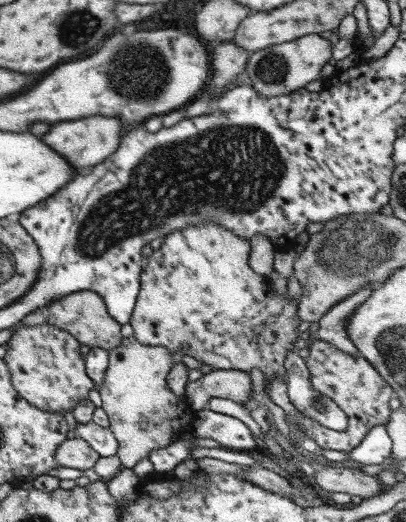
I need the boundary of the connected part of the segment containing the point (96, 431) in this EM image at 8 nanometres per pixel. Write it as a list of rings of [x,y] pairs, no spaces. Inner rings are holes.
[[[90,421],[88,424],[76,422],[76,425],[74,430],[68,430],[68,439],[82,438],[86,440],[100,457],[117,455],[119,444],[109,428],[100,426],[94,421]]]

